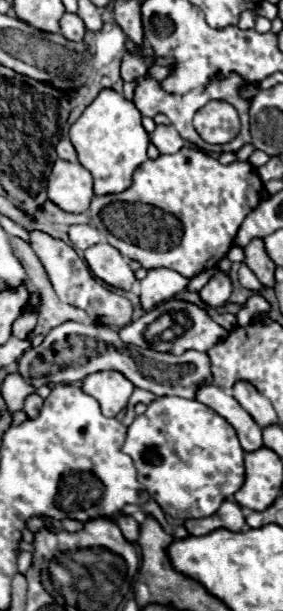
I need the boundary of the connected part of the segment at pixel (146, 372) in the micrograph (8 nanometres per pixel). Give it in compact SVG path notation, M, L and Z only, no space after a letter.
M66 322L56 326L54 330L48 332L48 336L44 338L44 342L38 348L30 348L24 352L24 356L18 360L18 374L22 374L22 378L26 378L26 382L30 382L30 386L34 386L36 390L42 384L72 384L72 382L80 382L84 380L88 374L100 372L100 370L118 370L122 372L136 388L144 388L156 396L180 396L180 398L194 398L196 390L204 384L204 382L212 382L210 376L210 360L206 352L196 352L196 350L188 350L182 356L174 356L174 354L162 354L156 350L146 350L146 348L138 348L138 346L126 346L120 338L118 332L114 332L108 326L96 326L96 324L80 324L80 322Z

